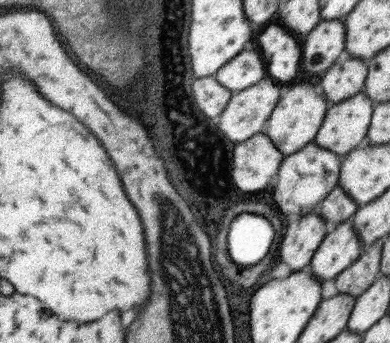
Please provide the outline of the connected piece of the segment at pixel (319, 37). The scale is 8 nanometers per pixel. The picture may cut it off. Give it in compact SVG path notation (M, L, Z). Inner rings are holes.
M339 18L320 19L300 39L302 51L299 63L304 67L303 73L313 77L323 75L344 50L344 35L345 28Z

